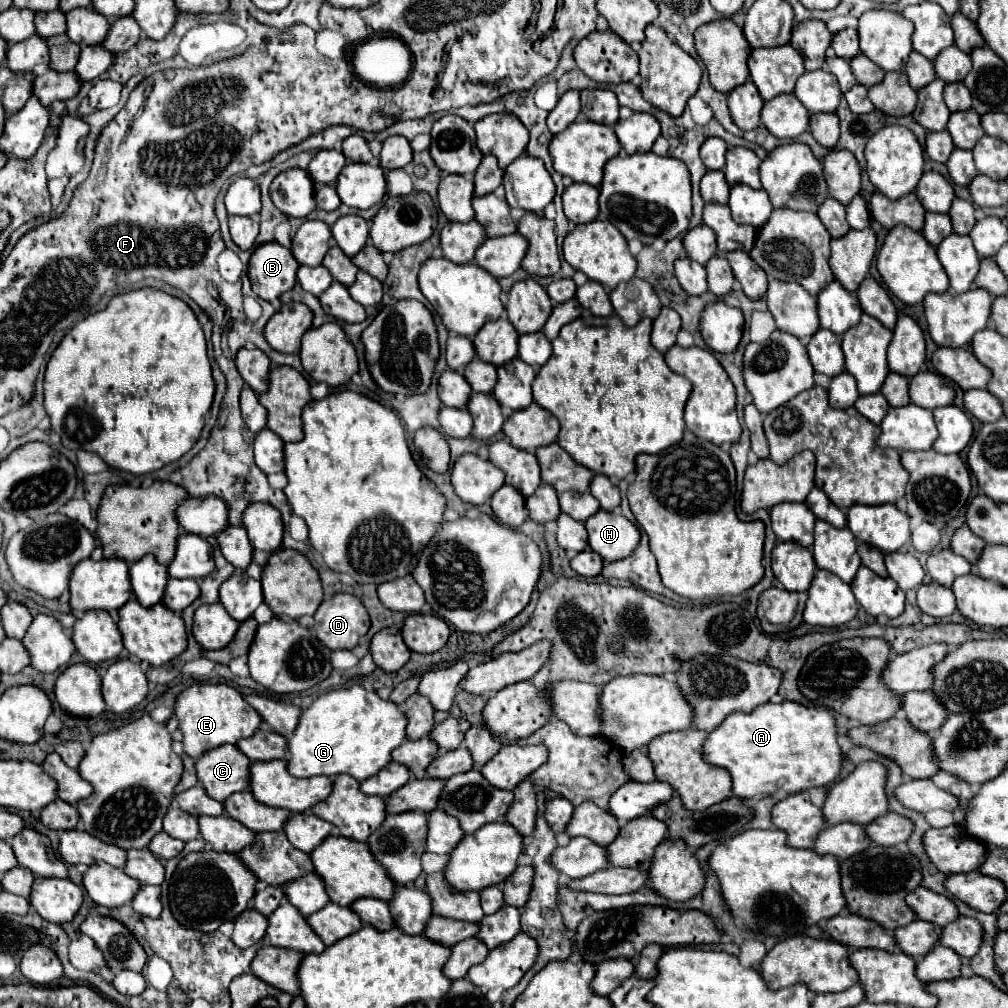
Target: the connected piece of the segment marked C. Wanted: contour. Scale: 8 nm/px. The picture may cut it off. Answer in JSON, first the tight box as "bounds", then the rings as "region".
{"bounds":[195,744,251,802],"region":[[[223,744],[211,752],[205,752],[205,756],[195,762],[195,768],[205,792],[219,802],[251,786],[251,760],[233,744]]]}

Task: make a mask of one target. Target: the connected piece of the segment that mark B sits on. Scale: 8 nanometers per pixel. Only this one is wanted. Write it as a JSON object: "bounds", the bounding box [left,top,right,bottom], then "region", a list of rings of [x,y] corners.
{"bounds":[249,242,299,300],"region":[[[277,242],[257,246],[249,260],[249,280],[253,292],[263,300],[277,300],[295,286],[297,268],[299,262],[295,262],[289,248],[283,248]]]}

